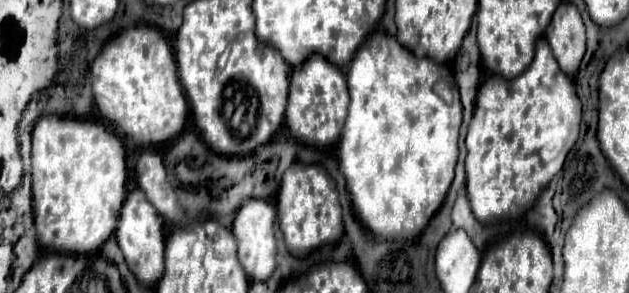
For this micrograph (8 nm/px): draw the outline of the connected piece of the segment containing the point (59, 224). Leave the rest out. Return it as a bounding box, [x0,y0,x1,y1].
[32,117,126,255]

